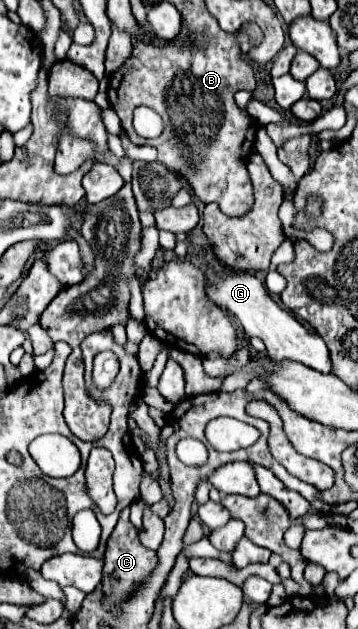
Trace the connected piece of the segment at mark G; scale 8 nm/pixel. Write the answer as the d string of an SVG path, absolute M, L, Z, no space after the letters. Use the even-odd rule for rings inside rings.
M225 270L223 276L217 276L217 272L215 272L213 276L209 276L205 280L205 294L215 306L233 314L245 328L247 336L259 336L265 342L267 356L271 356L273 360L277 360L277 362L279 360L295 360L295 362L301 362L323 374L331 372L331 366L329 366L331 360L329 360L329 350L327 350L325 342L315 332L309 332L287 310L279 308L267 294L263 282L253 272Z

